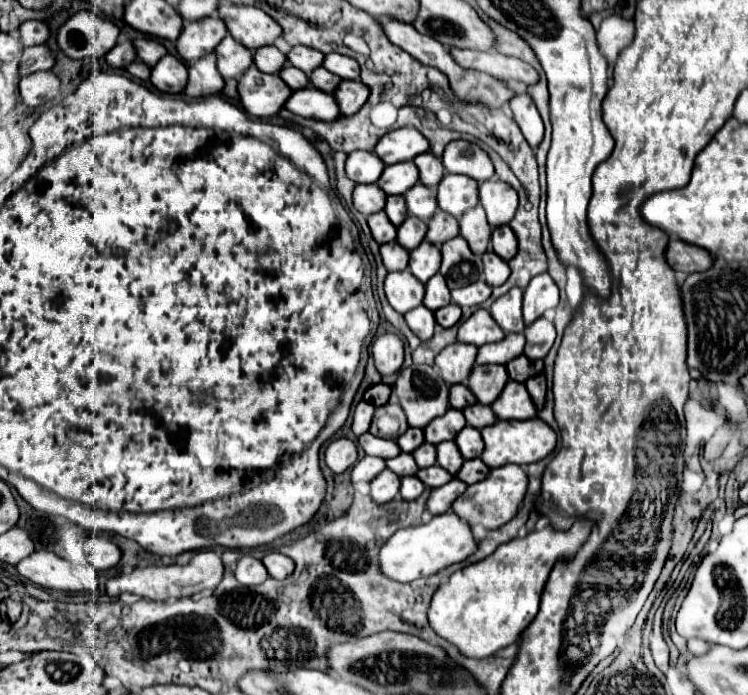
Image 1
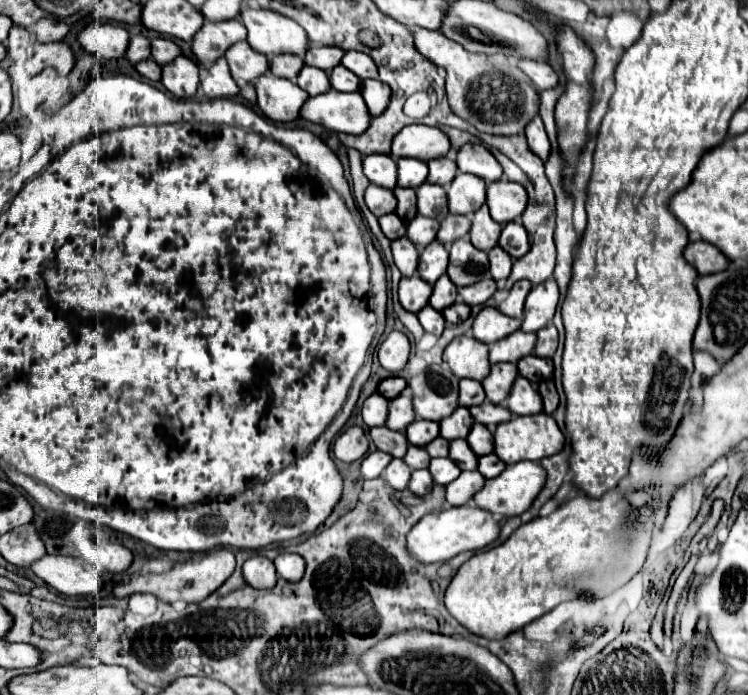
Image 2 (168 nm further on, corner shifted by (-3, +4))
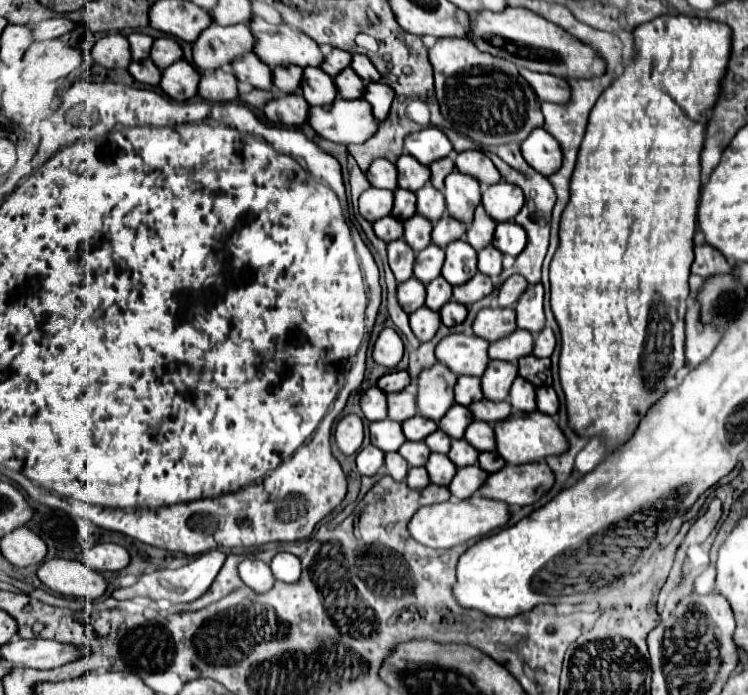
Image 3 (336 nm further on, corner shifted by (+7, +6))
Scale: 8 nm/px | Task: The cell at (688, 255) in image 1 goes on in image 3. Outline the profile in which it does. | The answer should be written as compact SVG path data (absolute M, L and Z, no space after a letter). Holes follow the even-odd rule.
M696 245L694 247L694 263L692 263L692 273L700 277L712 277L720 273L730 273L732 267L724 259L724 255L718 249L712 249L712 245Z

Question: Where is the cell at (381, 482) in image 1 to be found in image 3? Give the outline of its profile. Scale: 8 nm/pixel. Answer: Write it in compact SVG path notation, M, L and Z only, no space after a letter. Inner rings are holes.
M388 453L384 457L384 467L386 473L394 479L394 481L404 481L406 473L408 473L408 463L398 455L398 453Z

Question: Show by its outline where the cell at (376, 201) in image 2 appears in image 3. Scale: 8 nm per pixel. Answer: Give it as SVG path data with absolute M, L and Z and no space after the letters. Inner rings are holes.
M370 187L358 199L360 215L366 221L370 221L370 223L376 221L376 219L380 219L380 217L386 217L392 211L392 201L394 201L392 191L384 191L384 189Z

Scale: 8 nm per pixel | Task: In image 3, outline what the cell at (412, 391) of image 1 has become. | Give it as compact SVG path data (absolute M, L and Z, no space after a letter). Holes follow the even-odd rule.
M436 363L424 369L418 377L418 395L416 405L422 417L440 421L446 409L454 405L454 383L456 375L442 363Z

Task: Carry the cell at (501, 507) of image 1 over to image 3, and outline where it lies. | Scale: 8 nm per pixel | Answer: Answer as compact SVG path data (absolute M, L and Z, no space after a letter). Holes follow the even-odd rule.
M536 461L536 463L524 463L524 465L504 465L500 471L488 475L488 479L482 483L482 487L478 489L478 493L482 497L488 499L496 499L496 501L504 501L508 507L524 507L524 505L532 505L534 501L538 501L554 483L552 471L548 469L548 465L544 461Z

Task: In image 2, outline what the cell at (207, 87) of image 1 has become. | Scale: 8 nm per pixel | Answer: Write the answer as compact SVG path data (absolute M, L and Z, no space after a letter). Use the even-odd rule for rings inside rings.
M220 57L206 73L204 73L204 79L200 83L202 91L206 93L206 97L210 99L222 99L222 97L236 97L240 93L236 81L232 79L230 75L230 69L228 69L228 63L224 57Z

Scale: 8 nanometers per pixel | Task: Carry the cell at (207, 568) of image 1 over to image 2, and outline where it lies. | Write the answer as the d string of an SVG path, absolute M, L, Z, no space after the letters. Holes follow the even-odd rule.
M214 549L206 555L202 555L198 561L188 561L188 563L176 565L170 571L160 573L160 575L156 575L156 573L132 575L130 581L118 583L114 587L114 595L116 597L130 597L134 593L152 593L160 601L166 601L166 603L174 603L178 599L182 599L186 603L200 603L232 575L234 565L236 565L236 561L234 561L234 553L230 549Z

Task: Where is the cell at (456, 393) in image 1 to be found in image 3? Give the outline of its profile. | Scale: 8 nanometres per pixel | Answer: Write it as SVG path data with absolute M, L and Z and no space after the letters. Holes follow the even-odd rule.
M458 377L454 387L454 399L460 405L470 405L472 401L482 399L480 379L478 377Z

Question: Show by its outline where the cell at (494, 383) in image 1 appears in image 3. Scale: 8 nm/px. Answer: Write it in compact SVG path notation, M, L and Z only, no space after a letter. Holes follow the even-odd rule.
M490 361L482 379L482 393L486 399L492 401L504 401L508 397L508 389L512 381L516 379L518 369L516 363L508 361Z

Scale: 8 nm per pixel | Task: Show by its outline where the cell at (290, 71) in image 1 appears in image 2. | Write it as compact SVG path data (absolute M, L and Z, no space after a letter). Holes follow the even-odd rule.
M304 65L302 71L300 71L300 75L298 75L298 87L302 87L304 91L308 91L310 97L326 93L326 91L330 91L328 73L322 71L322 69L318 69L318 67Z

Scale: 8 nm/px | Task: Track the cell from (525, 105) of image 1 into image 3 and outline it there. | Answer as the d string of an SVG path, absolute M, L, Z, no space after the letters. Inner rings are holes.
M542 127L532 129L532 133L520 145L520 149L522 149L526 163L542 175L552 175L562 165L560 145Z

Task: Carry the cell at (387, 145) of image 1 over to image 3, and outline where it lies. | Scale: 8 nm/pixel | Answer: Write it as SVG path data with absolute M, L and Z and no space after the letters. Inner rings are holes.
M426 127L416 133L406 135L404 153L416 157L422 165L430 165L436 159L448 157L452 151L452 143L438 127Z

